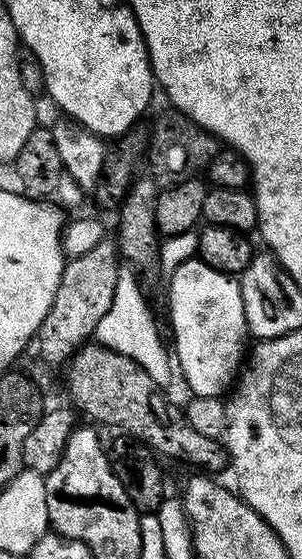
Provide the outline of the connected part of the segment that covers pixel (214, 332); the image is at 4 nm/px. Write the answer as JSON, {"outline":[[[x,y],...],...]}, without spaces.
{"outline":[[[199,258],[185,261],[170,278],[168,304],[179,371],[181,368],[191,395],[221,397],[224,387],[230,386],[239,373],[249,335],[239,281],[218,273]]]}

